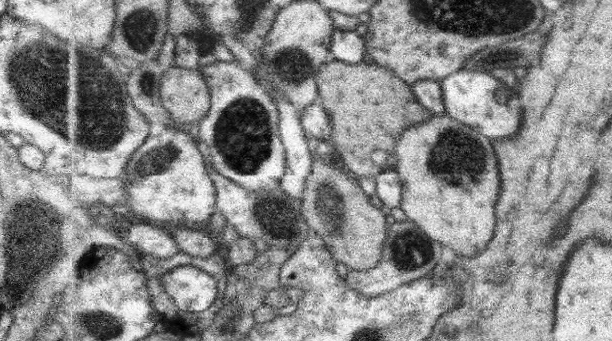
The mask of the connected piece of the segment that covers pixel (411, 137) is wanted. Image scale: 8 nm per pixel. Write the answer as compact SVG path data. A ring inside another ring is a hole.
M447 114L436 116L428 122L416 124L414 128L408 128L404 132L402 140L398 142L397 157L398 164L396 170L404 185L401 210L408 216L408 219L415 222L432 240L448 246L459 257L476 256L476 254L484 252L488 248L488 242L494 238L494 230L496 230L496 202L498 202L498 196L500 196L500 168L498 168L498 158L496 158L494 144L490 142L490 138L486 138L484 134L477 129L471 128L470 125L450 118Z

